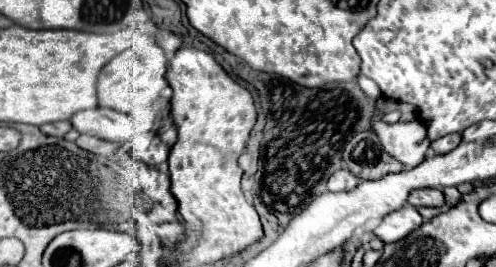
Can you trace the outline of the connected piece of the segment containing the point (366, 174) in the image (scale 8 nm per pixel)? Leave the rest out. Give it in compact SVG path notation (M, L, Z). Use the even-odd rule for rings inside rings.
M359 132L349 138L343 150L343 162L349 172L361 180L379 180L391 172L403 170L403 164L391 158L371 132Z

